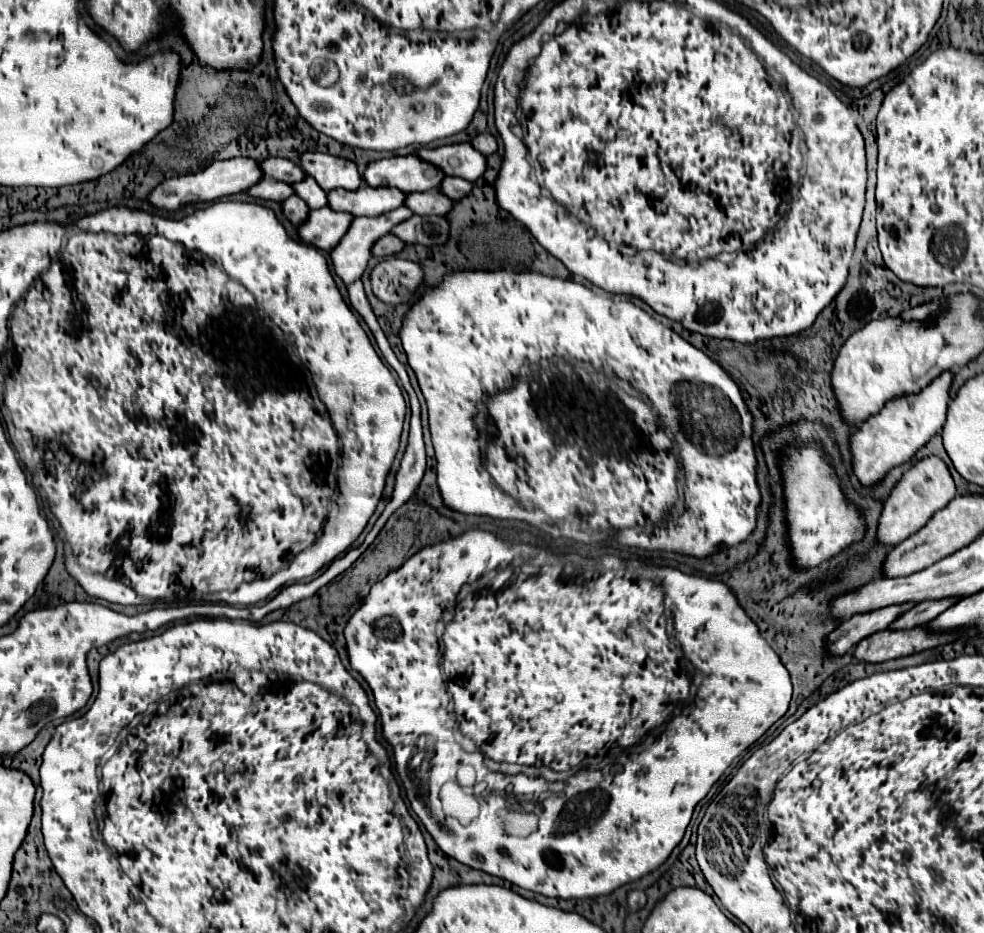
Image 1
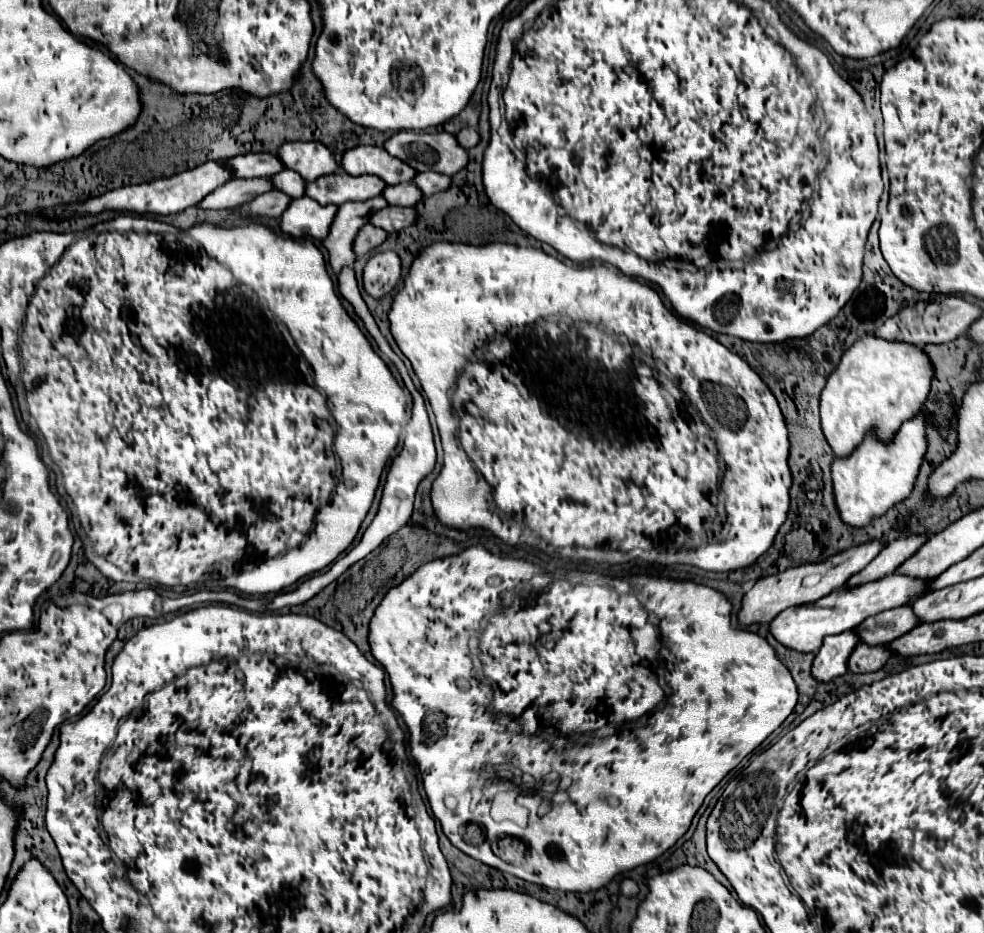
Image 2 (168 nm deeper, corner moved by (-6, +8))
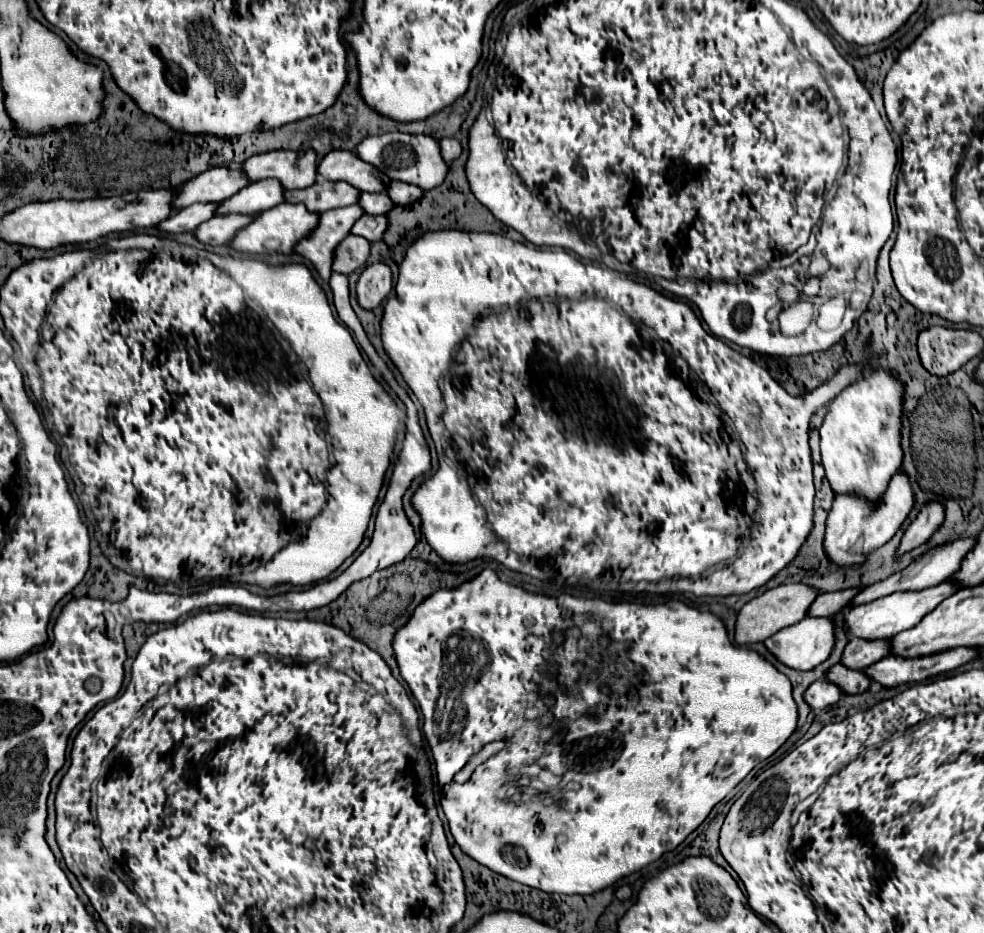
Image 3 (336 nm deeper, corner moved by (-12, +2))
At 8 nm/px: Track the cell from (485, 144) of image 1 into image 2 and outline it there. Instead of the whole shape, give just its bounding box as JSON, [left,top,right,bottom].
[456,127,478,149]

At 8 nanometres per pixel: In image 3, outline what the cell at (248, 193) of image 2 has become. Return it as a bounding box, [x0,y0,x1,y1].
[158,203,220,233]

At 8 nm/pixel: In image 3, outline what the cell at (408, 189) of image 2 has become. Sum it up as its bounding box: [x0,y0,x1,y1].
[360,193,396,215]

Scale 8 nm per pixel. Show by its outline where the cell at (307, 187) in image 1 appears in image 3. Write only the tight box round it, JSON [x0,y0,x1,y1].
[220,179,286,213]

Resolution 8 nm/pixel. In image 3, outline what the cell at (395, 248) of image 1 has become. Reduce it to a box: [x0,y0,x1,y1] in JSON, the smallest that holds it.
[334,235,370,275]

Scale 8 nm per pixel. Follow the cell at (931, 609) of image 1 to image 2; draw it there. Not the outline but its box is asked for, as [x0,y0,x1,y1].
[856,605,918,647]

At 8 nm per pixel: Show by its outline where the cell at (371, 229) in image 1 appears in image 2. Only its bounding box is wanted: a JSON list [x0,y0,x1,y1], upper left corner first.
[322,197,388,273]

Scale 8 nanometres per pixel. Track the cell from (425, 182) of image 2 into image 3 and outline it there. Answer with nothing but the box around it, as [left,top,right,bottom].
[388,181,424,205]

